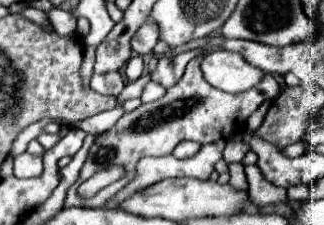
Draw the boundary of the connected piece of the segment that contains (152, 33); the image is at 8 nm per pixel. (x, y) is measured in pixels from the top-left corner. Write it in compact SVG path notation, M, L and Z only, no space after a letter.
M146 20L146 22L138 28L138 32L132 36L132 40L130 40L132 50L134 50L136 54L140 54L140 56L150 54L152 48L156 46L156 42L158 42L158 26L156 26L156 22L152 22L152 20Z

